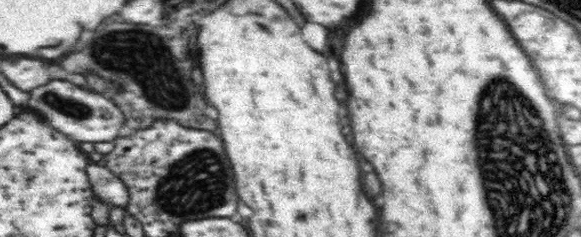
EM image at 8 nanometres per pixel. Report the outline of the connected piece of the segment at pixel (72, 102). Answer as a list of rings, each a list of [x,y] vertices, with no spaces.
[[[51,80],[39,88],[31,90],[31,98],[27,104],[47,126],[71,136],[79,142],[109,142],[117,137],[119,128],[124,124],[124,116],[111,98],[93,90],[83,90],[67,80]]]

